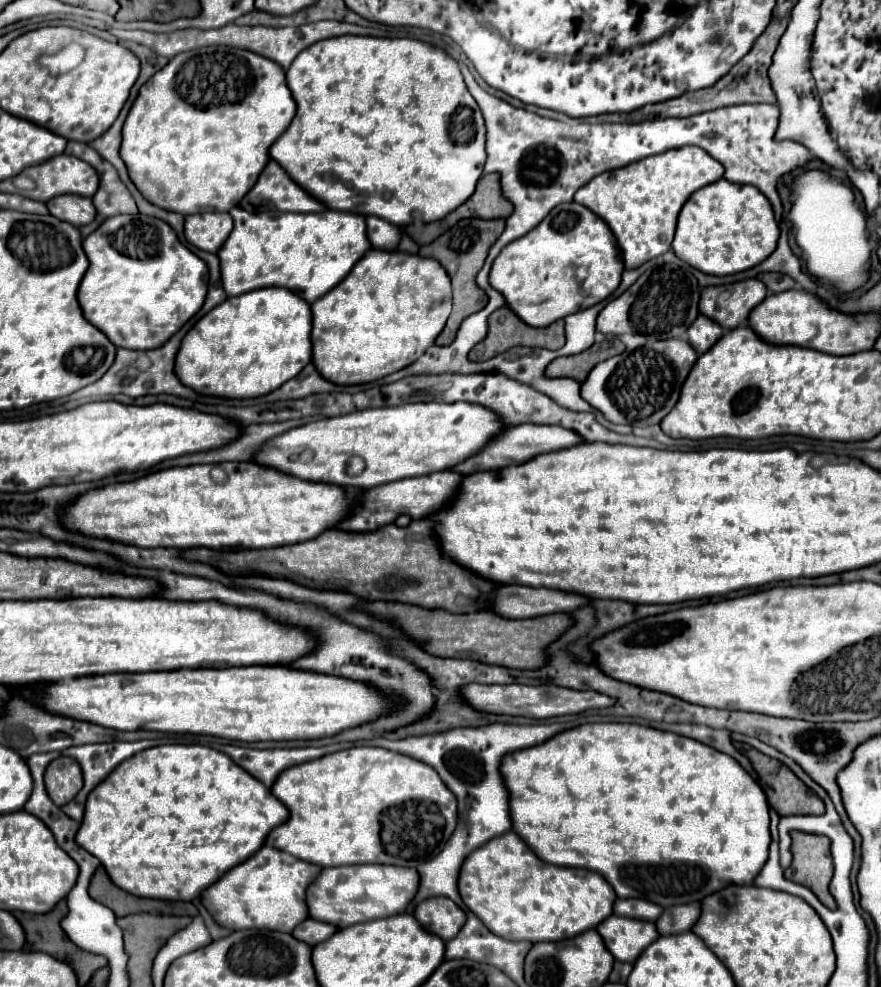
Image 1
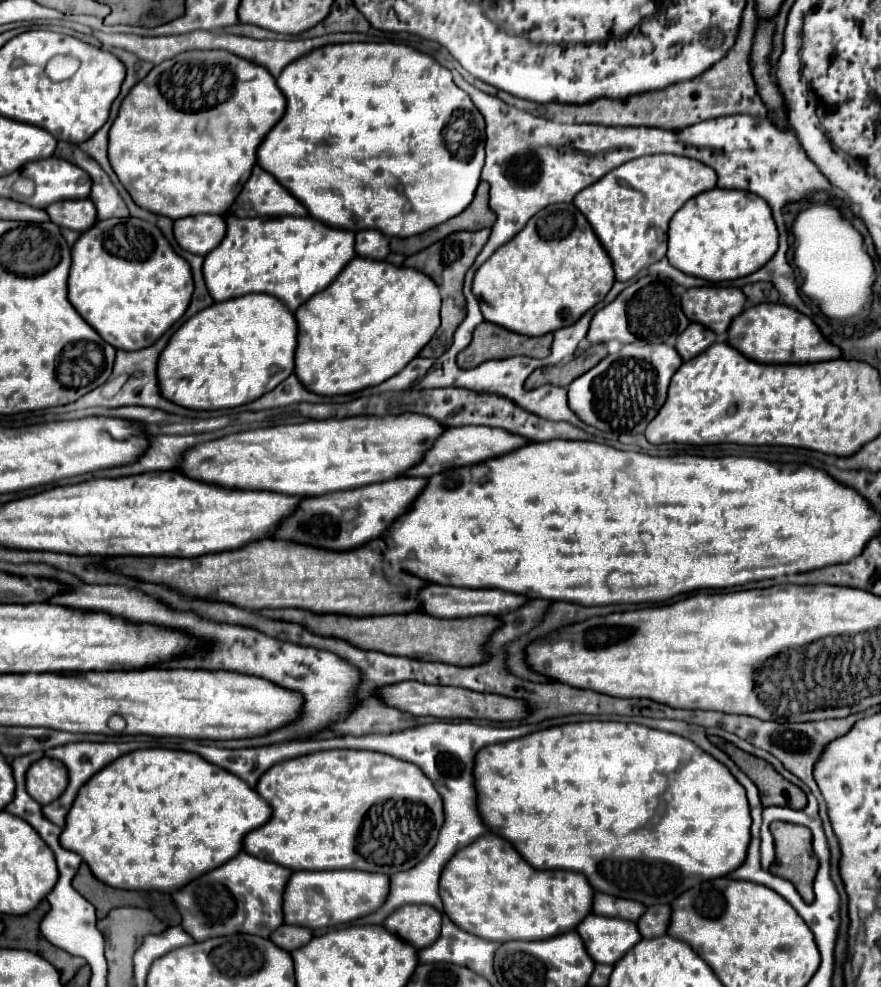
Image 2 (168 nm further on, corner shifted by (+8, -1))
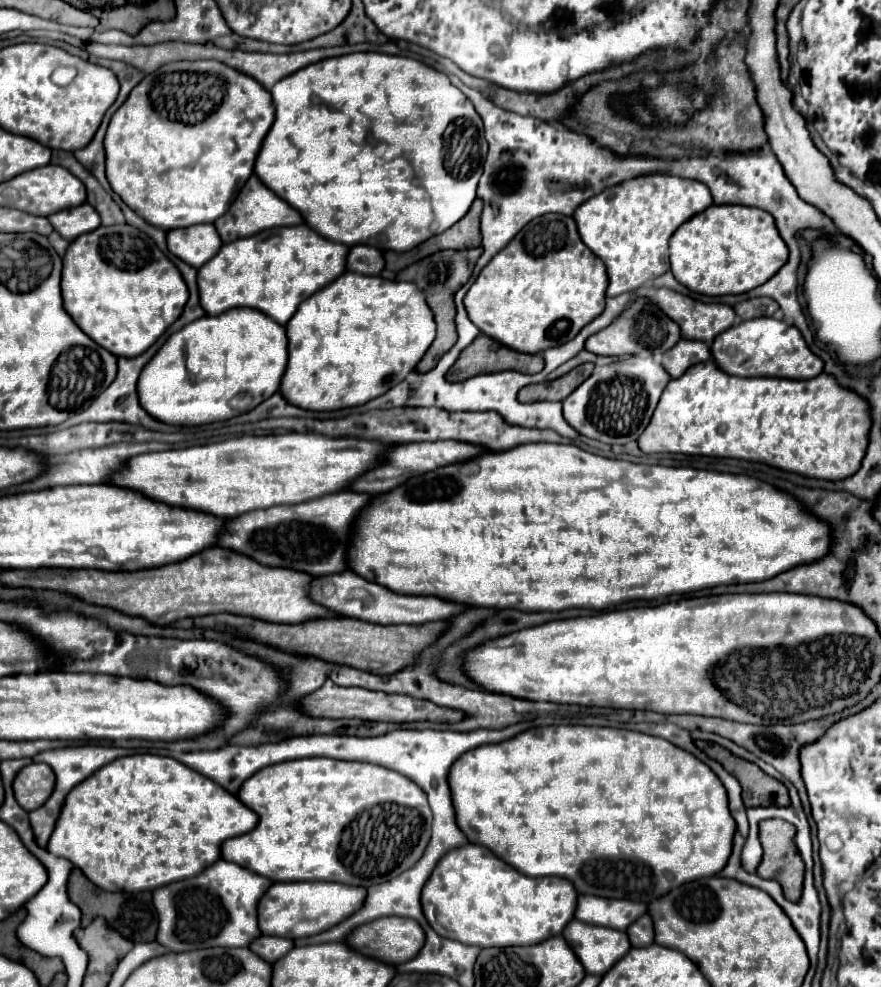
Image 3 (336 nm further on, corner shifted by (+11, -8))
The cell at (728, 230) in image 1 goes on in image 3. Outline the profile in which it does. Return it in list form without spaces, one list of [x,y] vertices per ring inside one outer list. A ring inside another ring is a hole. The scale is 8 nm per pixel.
[[[709,206],[681,224],[669,240],[671,272],[691,292],[705,296],[743,294],[773,278],[789,258],[773,218],[747,206]]]

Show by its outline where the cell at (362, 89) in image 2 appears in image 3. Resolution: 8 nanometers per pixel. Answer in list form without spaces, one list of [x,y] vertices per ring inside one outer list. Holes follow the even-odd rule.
[[[353,52],[297,70],[297,74],[277,82],[271,96],[275,122],[263,140],[255,174],[281,200],[299,210],[305,222],[321,236],[345,246],[367,244],[377,250],[405,252],[451,228],[473,204],[487,142],[479,114],[469,98],[449,82],[447,74],[405,56]],[[375,156],[399,160],[377,160],[375,174]],[[393,162],[401,162],[403,168],[389,166]]]

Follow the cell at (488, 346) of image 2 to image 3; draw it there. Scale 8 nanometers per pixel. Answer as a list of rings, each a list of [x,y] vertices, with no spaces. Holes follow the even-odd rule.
[[[479,334],[459,356],[453,368],[447,372],[449,382],[467,380],[477,374],[515,370],[521,374],[537,374],[543,368],[541,354],[523,354],[505,346],[497,348],[497,342],[485,334]]]

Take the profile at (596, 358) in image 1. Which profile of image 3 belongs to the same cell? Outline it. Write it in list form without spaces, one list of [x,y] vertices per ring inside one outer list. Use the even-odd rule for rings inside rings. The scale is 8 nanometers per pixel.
[[[581,364],[569,374],[553,380],[553,382],[541,382],[533,386],[525,386],[519,390],[517,400],[519,402],[563,402],[581,382],[585,382],[593,372],[593,364]]]

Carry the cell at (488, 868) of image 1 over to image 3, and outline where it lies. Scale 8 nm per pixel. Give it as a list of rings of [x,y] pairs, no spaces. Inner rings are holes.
[[[465,844],[449,850],[421,890],[421,908],[429,926],[449,938],[479,948],[531,946],[561,930],[573,918],[577,890],[565,878],[529,878],[501,862],[491,850]]]

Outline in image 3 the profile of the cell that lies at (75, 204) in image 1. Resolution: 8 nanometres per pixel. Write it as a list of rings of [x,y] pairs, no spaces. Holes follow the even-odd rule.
[[[81,204],[75,208],[55,212],[49,216],[49,222],[53,224],[55,232],[59,232],[69,242],[75,240],[77,236],[97,230],[101,226],[101,218],[99,218],[97,210],[93,210],[93,206],[89,206],[89,204]]]

